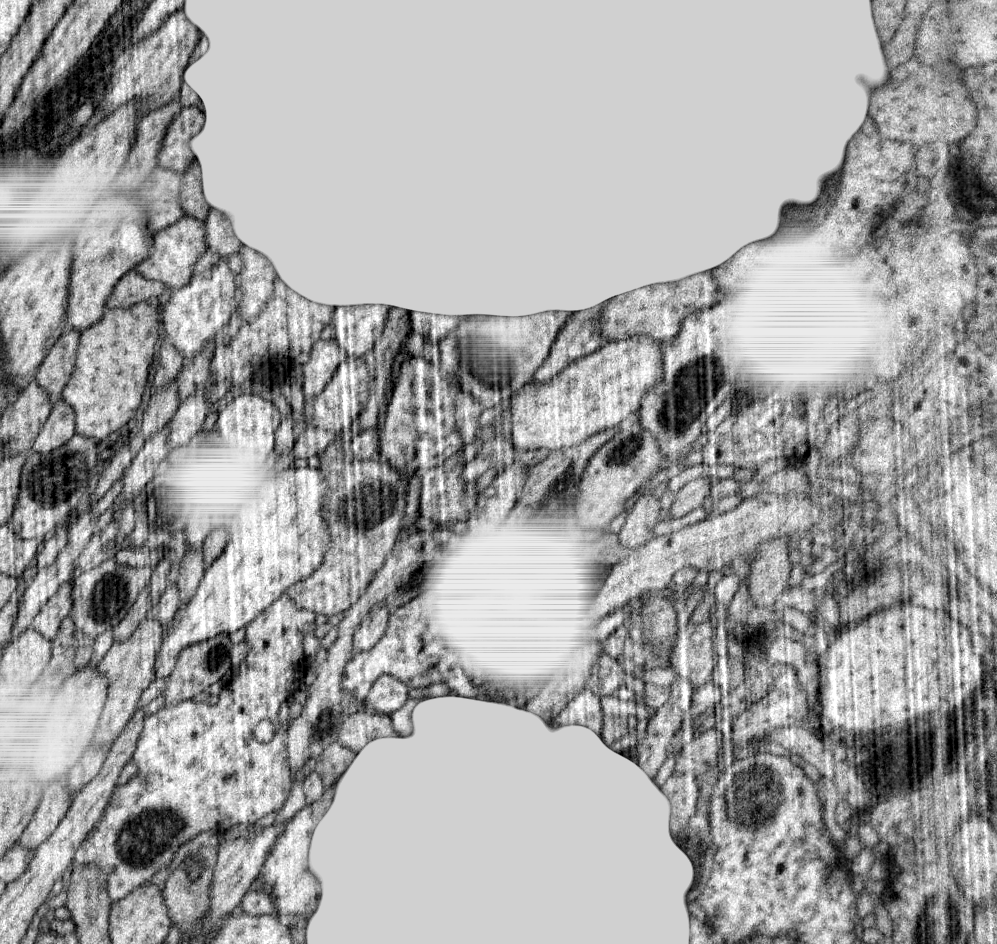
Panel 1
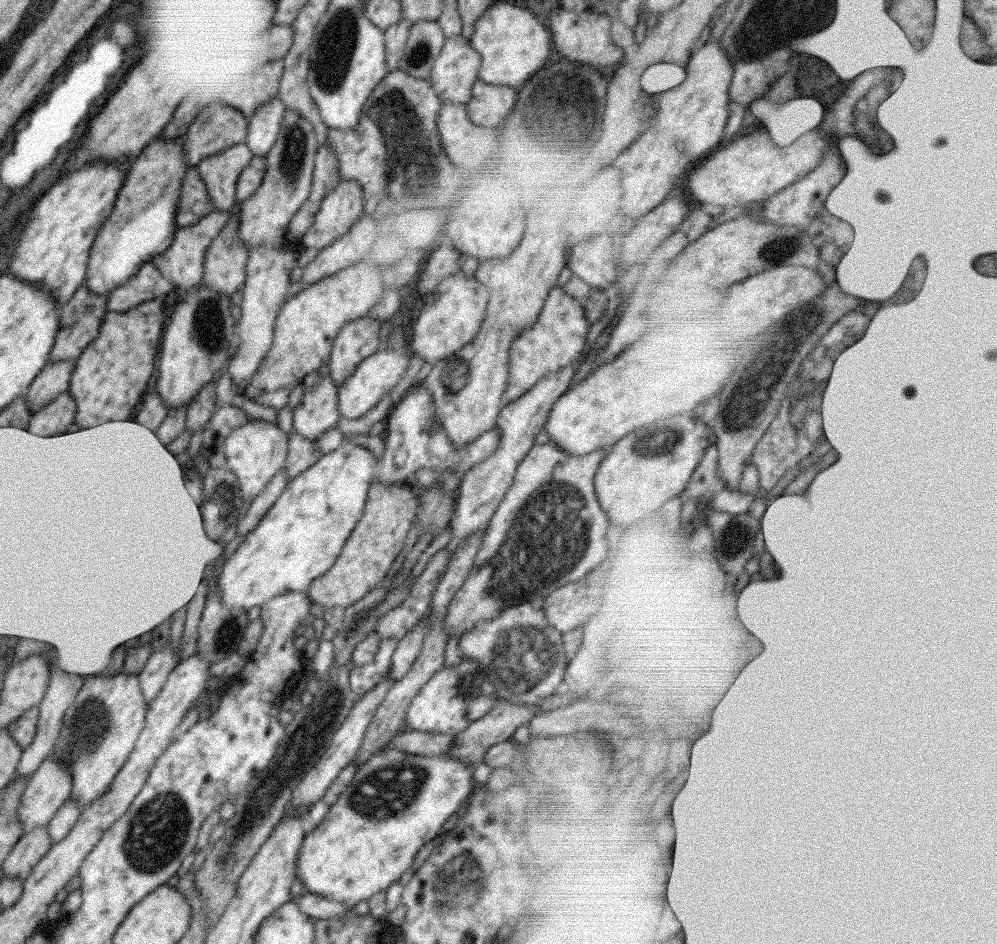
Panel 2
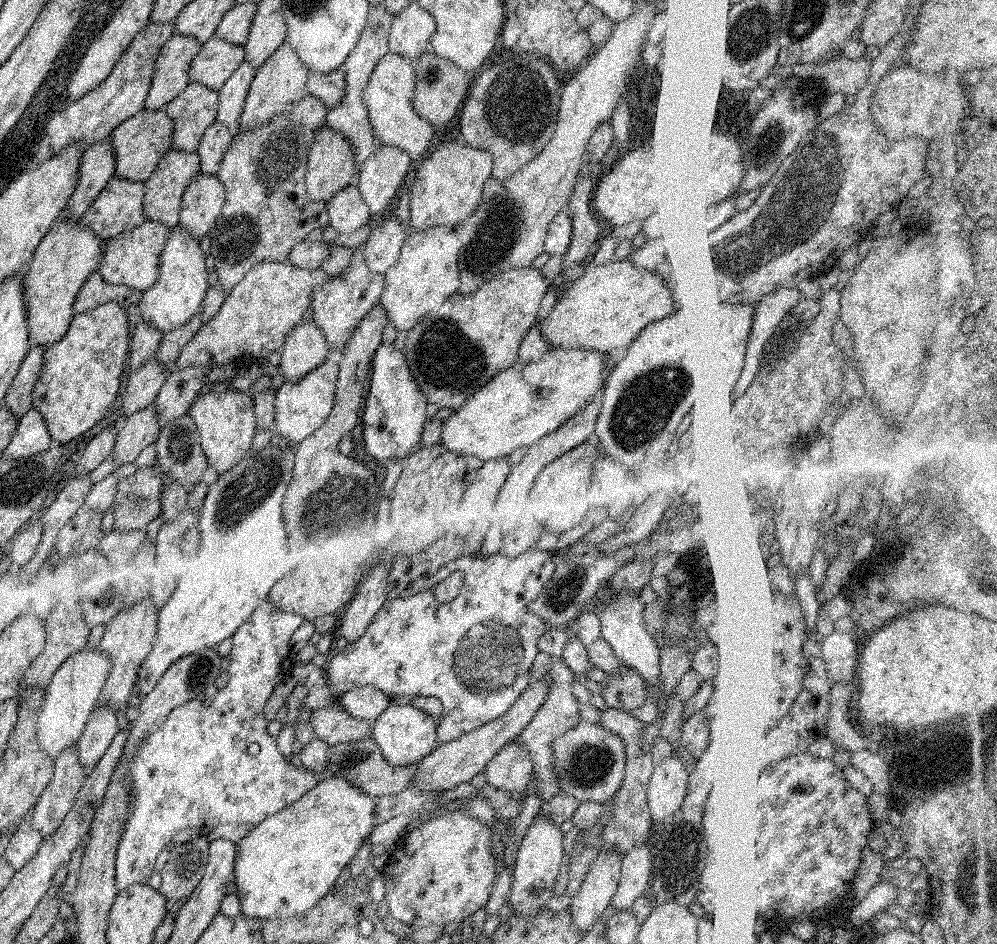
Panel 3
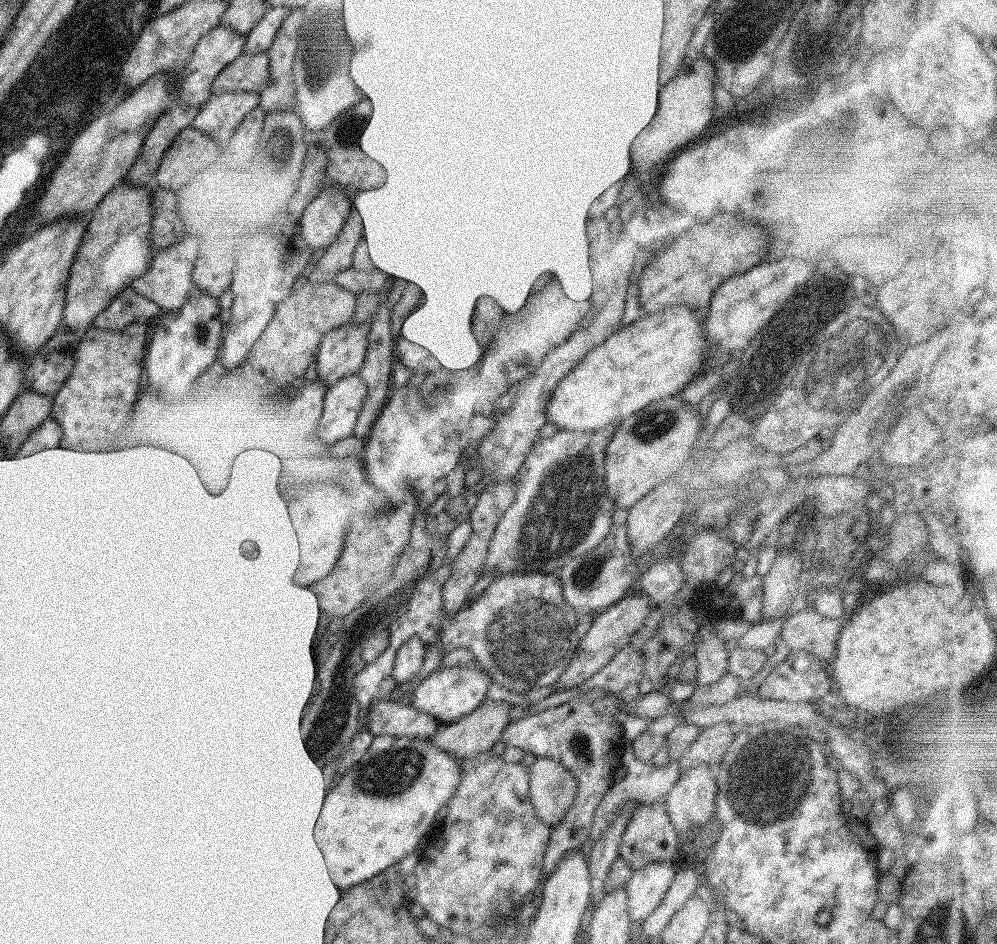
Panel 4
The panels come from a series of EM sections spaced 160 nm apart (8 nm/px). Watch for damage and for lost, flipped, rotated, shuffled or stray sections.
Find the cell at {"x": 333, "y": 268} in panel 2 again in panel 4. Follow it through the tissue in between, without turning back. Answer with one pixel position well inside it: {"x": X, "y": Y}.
{"x": 339, "y": 257}

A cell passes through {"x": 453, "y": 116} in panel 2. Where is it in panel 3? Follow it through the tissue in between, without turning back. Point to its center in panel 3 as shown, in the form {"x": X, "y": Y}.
{"x": 389, "y": 97}

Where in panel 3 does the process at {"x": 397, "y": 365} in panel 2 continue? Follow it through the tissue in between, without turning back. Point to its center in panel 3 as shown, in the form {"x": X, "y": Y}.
{"x": 300, "y": 409}

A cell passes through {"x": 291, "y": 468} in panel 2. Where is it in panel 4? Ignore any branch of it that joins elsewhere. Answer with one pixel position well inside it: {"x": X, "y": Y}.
{"x": 349, "y": 473}

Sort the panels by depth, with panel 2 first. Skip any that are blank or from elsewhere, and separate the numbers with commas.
2, 4, 1, 3

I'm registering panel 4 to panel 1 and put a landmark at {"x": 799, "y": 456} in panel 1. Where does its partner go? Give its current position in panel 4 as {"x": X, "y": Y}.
{"x": 813, "y": 436}

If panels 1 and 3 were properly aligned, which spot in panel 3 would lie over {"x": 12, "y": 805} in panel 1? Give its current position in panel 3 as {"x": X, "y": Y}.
{"x": 16, "y": 804}

